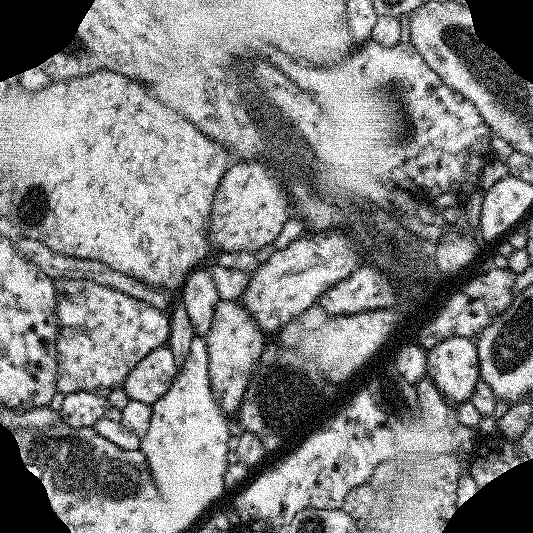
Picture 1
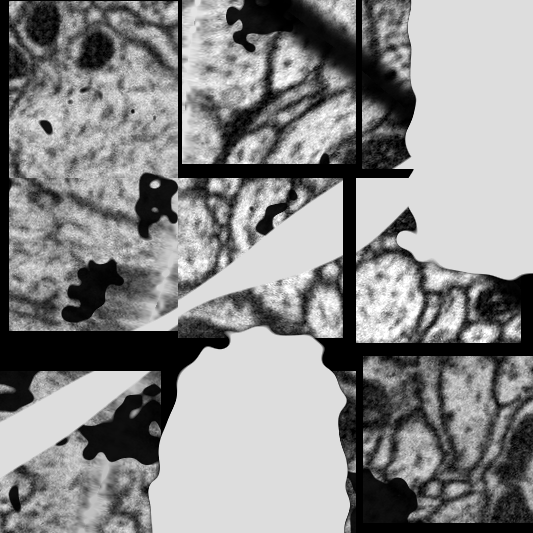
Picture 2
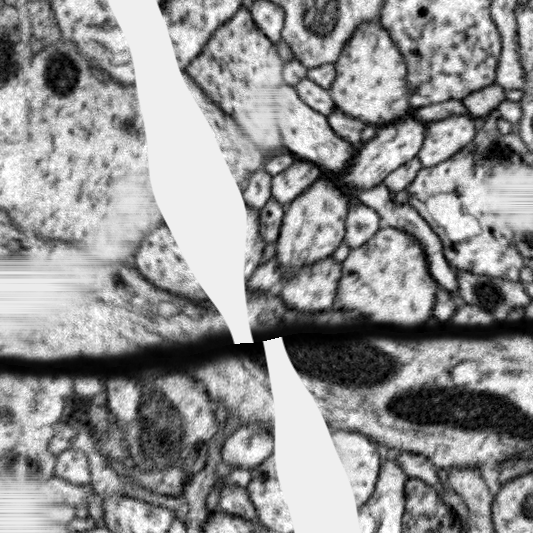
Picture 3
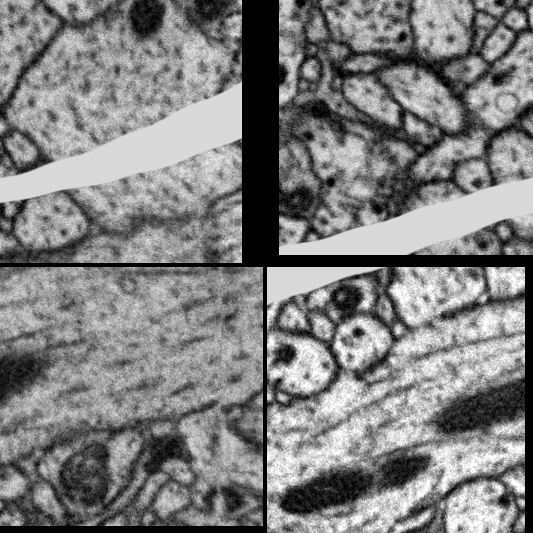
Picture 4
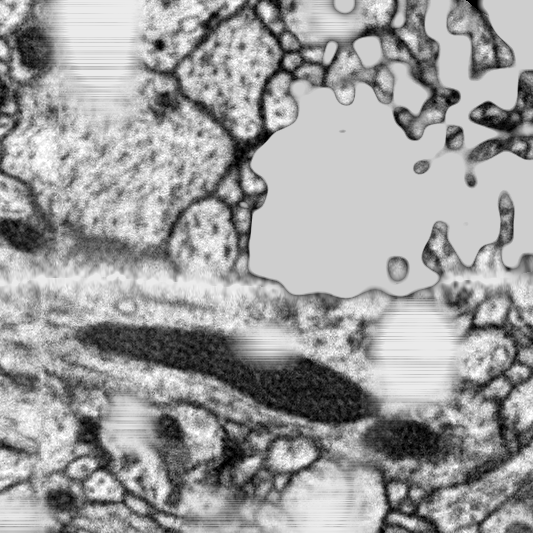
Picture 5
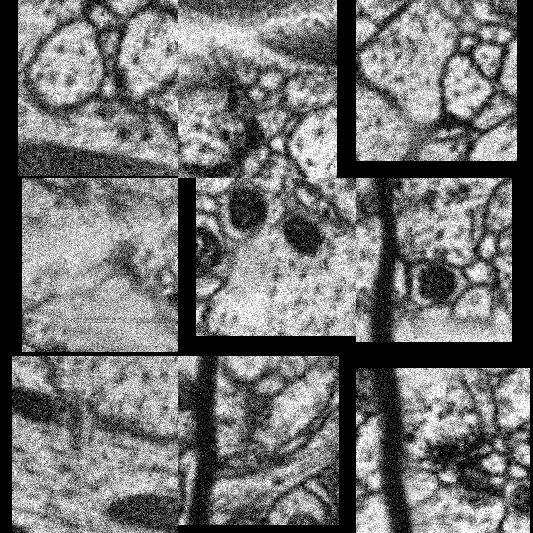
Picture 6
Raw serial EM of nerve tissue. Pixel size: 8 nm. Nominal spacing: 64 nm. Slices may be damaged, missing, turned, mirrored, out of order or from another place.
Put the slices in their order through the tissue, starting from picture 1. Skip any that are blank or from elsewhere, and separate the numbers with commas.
1, 2, 6, 5, 3, 4

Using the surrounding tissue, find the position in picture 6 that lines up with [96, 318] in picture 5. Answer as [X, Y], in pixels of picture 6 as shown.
[140, 492]

